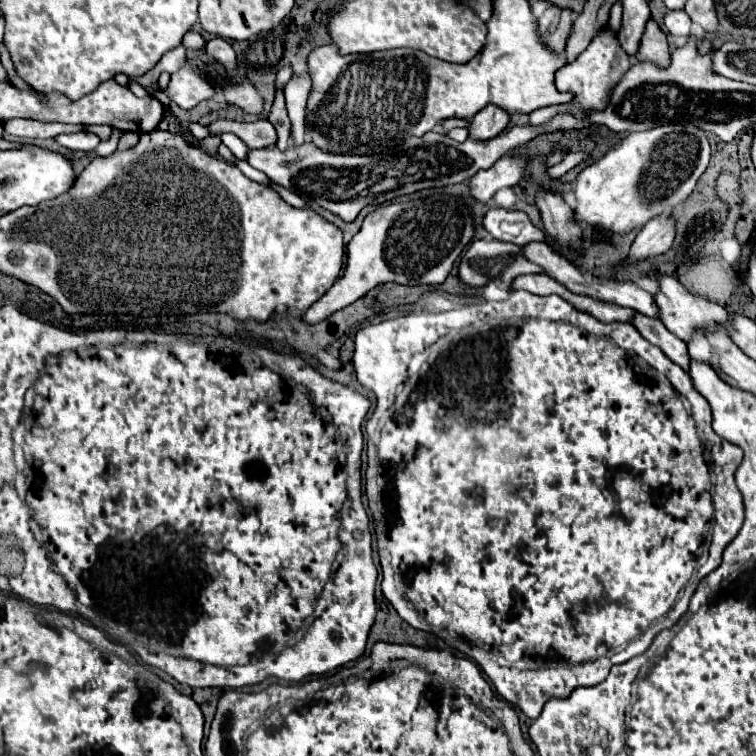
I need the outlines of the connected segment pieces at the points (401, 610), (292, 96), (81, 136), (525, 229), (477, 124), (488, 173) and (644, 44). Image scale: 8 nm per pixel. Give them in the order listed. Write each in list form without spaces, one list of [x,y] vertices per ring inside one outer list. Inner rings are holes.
[[[524,290],[510,291],[509,298],[503,302],[486,301],[478,304],[469,304],[463,306],[459,310],[451,310],[443,313],[426,313],[409,314],[409,316],[401,316],[395,320],[385,320],[377,326],[365,326],[357,332],[355,338],[355,356],[353,356],[353,364],[355,364],[355,372],[359,382],[363,384],[363,388],[375,392],[377,396],[377,406],[371,414],[371,418],[367,420],[367,434],[369,434],[369,448],[367,448],[367,456],[369,456],[369,466],[365,472],[365,486],[367,486],[367,500],[369,500],[369,510],[373,514],[373,522],[375,522],[375,536],[377,536],[377,548],[379,548],[379,560],[381,560],[381,570],[383,570],[383,596],[393,604],[393,608],[397,610],[397,614],[413,628],[417,630],[425,630],[431,632],[435,636],[439,636],[441,640],[445,640],[445,644],[449,644],[451,648],[463,652],[467,658],[471,658],[473,662],[477,662],[479,668],[483,668],[483,672],[489,676],[489,680],[493,682],[497,694],[501,698],[505,698],[507,702],[511,702],[513,706],[521,708],[525,716],[529,718],[537,718],[541,714],[543,704],[549,698],[563,698],[569,696],[577,686],[593,686],[599,684],[607,678],[611,666],[615,664],[623,664],[639,654],[643,654],[653,638],[665,630],[667,626],[673,626],[685,612],[687,612],[687,604],[689,598],[693,596],[697,584],[687,584],[693,574],[701,580],[705,578],[711,570],[715,570],[721,564],[721,554],[725,550],[725,546],[737,536],[737,532],[741,530],[743,524],[743,500],[741,500],[741,492],[735,484],[735,470],[741,464],[743,452],[739,446],[719,438],[713,428],[711,428],[711,408],[707,404],[707,400],[693,388],[691,378],[687,376],[685,370],[681,370],[677,364],[673,364],[659,348],[655,348],[651,342],[647,342],[629,322],[599,322],[597,318],[593,318],[587,312],[579,312],[577,308],[573,308],[569,302],[563,302],[559,296],[537,296]],[[497,316],[515,316],[513,320],[517,320],[517,324],[505,326],[501,328]],[[403,400],[417,400],[413,404],[413,408],[405,408]],[[699,552],[709,552],[707,556],[707,564],[697,566],[697,558]]]
[[[297,72],[293,78],[285,84],[285,100],[287,100],[287,112],[291,118],[291,138],[293,144],[303,144],[303,132],[305,132],[305,108],[307,98],[311,92],[311,78],[309,72]]]
[[[75,132],[75,134],[61,134],[55,138],[61,146],[69,150],[93,150],[101,140],[97,134],[91,132]]]
[[[491,208],[483,218],[483,226],[493,238],[503,242],[513,242],[519,246],[529,242],[545,242],[543,230],[533,226],[529,216],[519,210],[507,212],[503,208]]]
[[[487,106],[483,112],[477,112],[469,122],[469,138],[477,140],[491,140],[501,134],[509,124],[509,112],[503,108]]]
[[[525,154],[499,158],[491,168],[479,170],[469,180],[471,194],[479,202],[489,202],[497,190],[507,188],[507,186],[515,186],[521,180],[521,176],[527,168],[527,162],[529,162],[529,156],[525,156]]]
[[[649,18],[647,26],[645,26],[645,34],[641,38],[639,50],[635,54],[635,58],[639,62],[655,62],[655,64],[663,64],[663,68],[667,66],[669,60],[669,42],[667,36],[661,32],[661,28],[657,26],[657,22],[653,18]]]

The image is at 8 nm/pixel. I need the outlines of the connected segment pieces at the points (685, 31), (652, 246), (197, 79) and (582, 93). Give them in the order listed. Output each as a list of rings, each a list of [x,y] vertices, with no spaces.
[[[669,10],[665,14],[665,26],[675,38],[687,38],[691,32],[691,24],[691,18],[683,10]]]
[[[671,214],[655,216],[655,220],[649,220],[637,234],[629,252],[629,260],[643,260],[649,256],[663,254],[671,248],[673,240],[675,240],[675,220],[671,218]]]
[[[181,68],[175,74],[171,74],[167,86],[169,98],[175,100],[183,110],[195,108],[199,102],[211,98],[213,92],[215,88],[211,88],[211,84],[207,84],[207,80],[199,76],[199,72],[191,72],[191,68]]]
[[[607,26],[601,28],[595,38],[591,40],[591,46],[587,46],[587,52],[581,52],[575,62],[565,64],[555,74],[555,84],[561,92],[573,92],[575,102],[585,110],[603,110],[609,104],[609,96],[613,90],[613,84],[621,80],[621,76],[629,68],[629,56],[623,52],[617,34],[609,30]]]

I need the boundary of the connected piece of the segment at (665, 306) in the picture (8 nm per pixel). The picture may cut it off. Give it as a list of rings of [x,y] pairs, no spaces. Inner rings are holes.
[[[649,274],[651,280],[655,280],[659,284],[659,290],[657,294],[653,296],[655,298],[655,304],[659,308],[659,320],[671,330],[675,332],[675,336],[679,336],[681,340],[689,340],[691,338],[691,332],[695,332],[695,328],[701,328],[701,326],[707,326],[711,330],[719,330],[719,324],[723,320],[729,320],[729,312],[711,302],[711,300],[705,300],[697,294],[691,294],[677,278],[673,276],[665,276],[665,274]]]

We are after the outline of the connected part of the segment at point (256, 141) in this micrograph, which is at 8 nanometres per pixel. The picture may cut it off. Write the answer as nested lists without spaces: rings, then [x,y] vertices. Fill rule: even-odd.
[[[217,120],[209,126],[211,132],[233,132],[237,134],[249,148],[269,148],[277,142],[277,132],[269,120],[257,122],[229,122]]]

